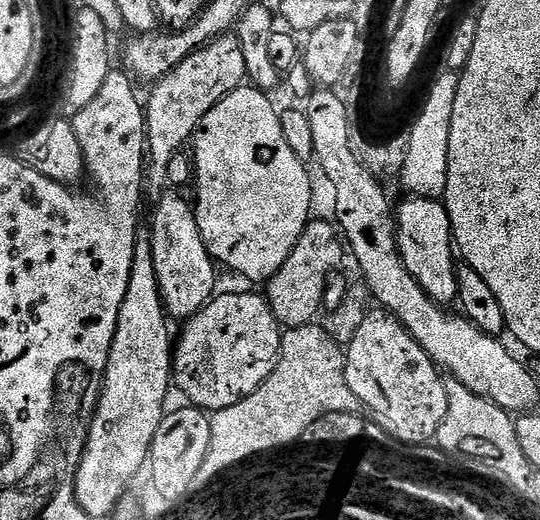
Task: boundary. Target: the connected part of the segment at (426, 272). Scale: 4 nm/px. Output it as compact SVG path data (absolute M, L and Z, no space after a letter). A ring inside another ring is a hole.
M412 195L397 204L395 217L395 241L405 270L413 274L415 281L425 290L434 304L451 306L459 299L459 274L457 252L453 247L451 223L447 205L442 199Z

